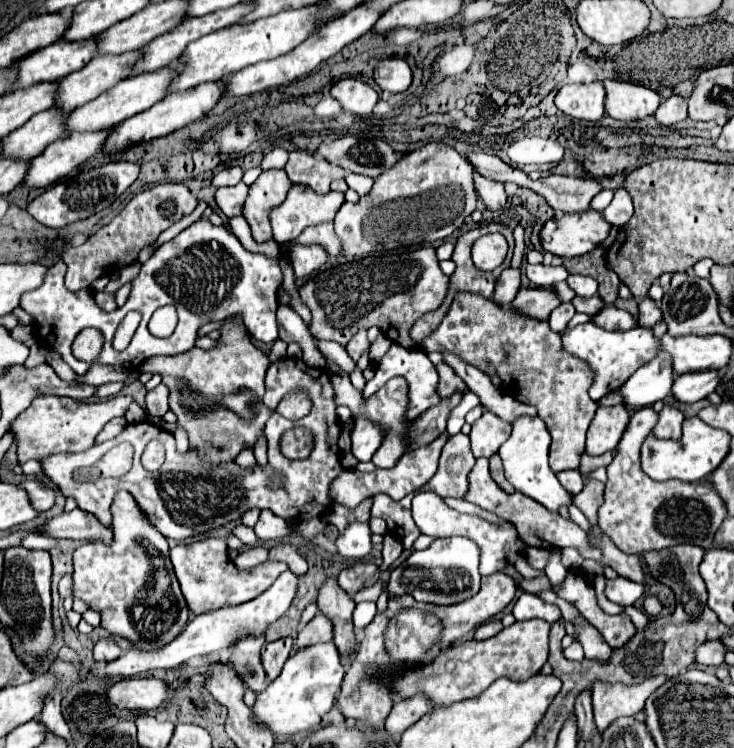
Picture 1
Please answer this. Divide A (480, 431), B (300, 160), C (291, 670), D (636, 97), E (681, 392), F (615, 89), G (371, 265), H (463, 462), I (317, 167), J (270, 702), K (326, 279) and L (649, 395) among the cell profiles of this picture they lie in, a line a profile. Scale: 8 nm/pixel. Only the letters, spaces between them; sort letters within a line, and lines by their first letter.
A
B I
C J
D F
E
G K
H
L

